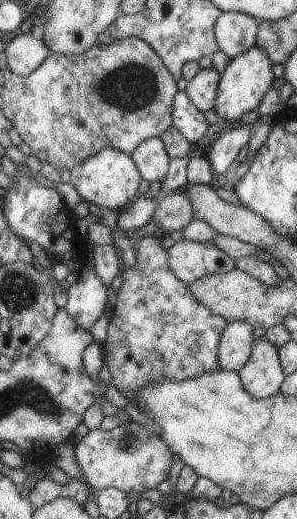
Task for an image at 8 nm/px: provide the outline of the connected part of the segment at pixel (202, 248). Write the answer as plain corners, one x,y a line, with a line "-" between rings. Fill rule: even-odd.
184,238
167,249
169,268
185,285
208,274
221,274
236,268
235,260
211,242

